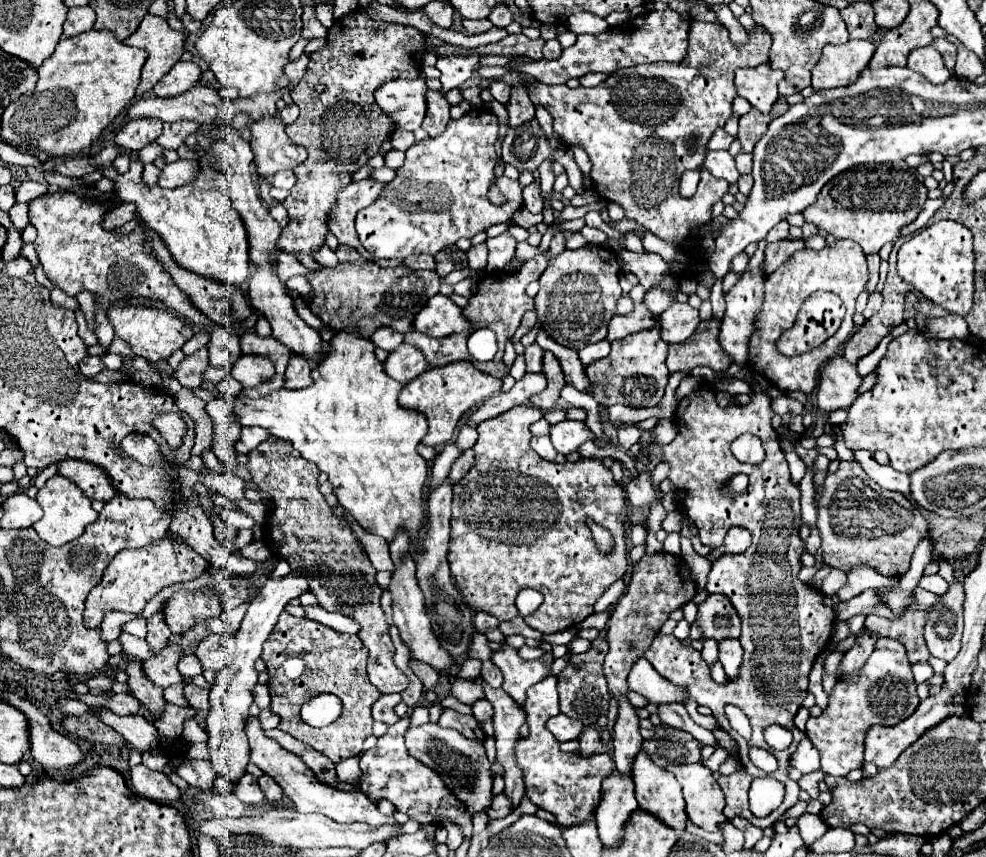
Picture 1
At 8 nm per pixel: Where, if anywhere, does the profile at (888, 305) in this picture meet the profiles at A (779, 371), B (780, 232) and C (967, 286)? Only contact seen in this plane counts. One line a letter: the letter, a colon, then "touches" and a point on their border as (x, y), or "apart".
A: touches (846, 340)
B: apart
C: touches (897, 261)

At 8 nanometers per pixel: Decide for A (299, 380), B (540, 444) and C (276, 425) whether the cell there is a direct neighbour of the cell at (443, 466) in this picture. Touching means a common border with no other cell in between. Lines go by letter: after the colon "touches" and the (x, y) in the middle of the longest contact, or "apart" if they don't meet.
A: apart
B: apart
C: touches (429, 477)

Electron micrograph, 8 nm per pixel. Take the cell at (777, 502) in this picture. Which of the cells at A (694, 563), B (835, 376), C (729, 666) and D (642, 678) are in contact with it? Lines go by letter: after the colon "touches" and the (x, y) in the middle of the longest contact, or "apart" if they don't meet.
A: touches (707, 575)
B: apart
C: touches (741, 662)
D: touches (665, 678)

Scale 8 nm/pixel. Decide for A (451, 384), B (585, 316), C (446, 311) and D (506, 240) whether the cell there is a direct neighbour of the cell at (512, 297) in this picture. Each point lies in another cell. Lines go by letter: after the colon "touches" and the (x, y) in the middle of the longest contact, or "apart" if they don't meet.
A: touches (485, 372)
B: touches (549, 262)
C: touches (468, 319)
D: touches (493, 272)

